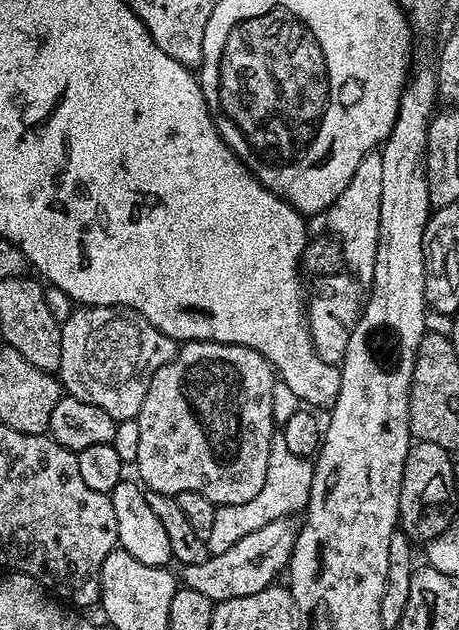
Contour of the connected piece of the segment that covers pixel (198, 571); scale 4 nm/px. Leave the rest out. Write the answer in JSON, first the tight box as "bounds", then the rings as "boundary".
{"bounds":[180,517,298,603],"boundary":[[[293,517],[277,518],[264,528],[256,528],[256,532],[248,532],[228,552],[211,554],[204,564],[188,564],[182,566],[180,582],[185,589],[201,592],[214,603],[224,600],[236,600],[240,596],[252,596],[252,592],[260,592],[264,588],[275,585],[278,573],[285,571],[290,564],[290,557],[296,544],[298,526]]]}

